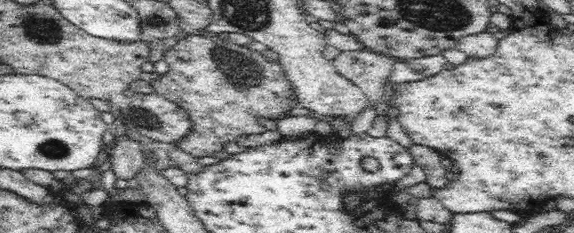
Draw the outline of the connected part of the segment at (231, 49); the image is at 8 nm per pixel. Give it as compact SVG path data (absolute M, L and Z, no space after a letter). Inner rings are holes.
M187 35L178 41L163 55L168 63L168 72L155 75L151 80L156 93L184 106L190 113L192 128L190 134L177 143L184 152L196 158L214 156L219 150L224 150L226 142L236 142L240 136L252 136L266 132L258 118L271 118L278 121L288 115L293 106L297 105L292 98L293 86L290 85L280 61L268 59L264 52L254 51L246 45L238 45L220 36Z

